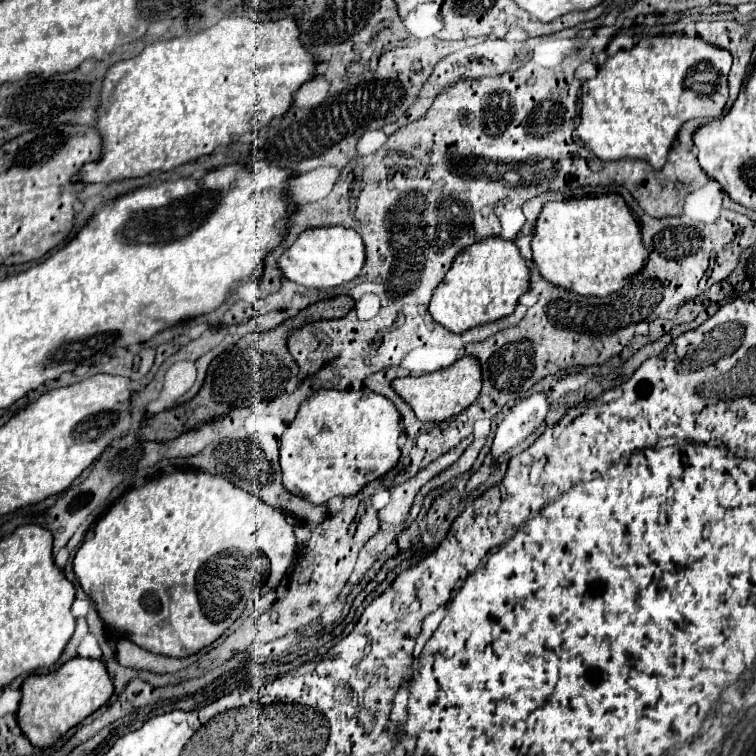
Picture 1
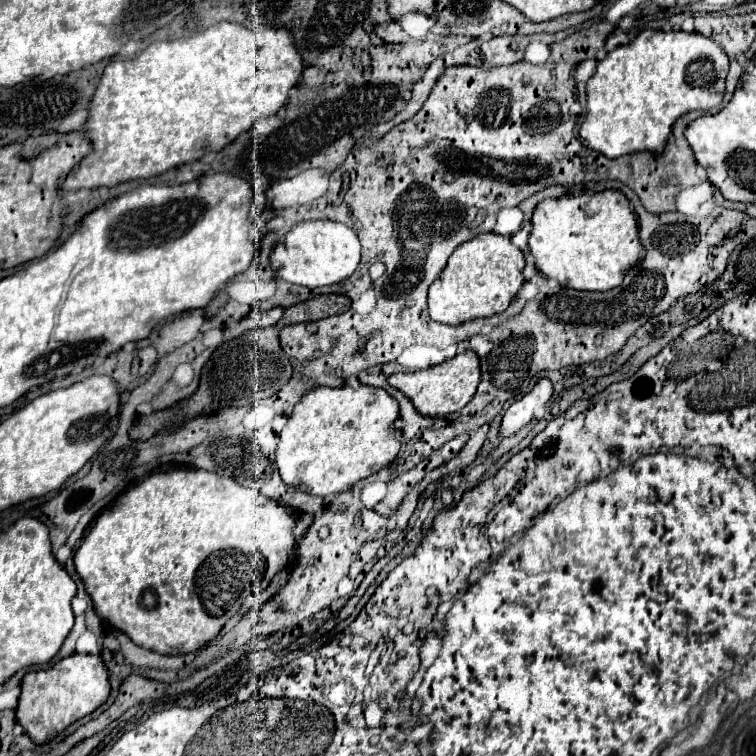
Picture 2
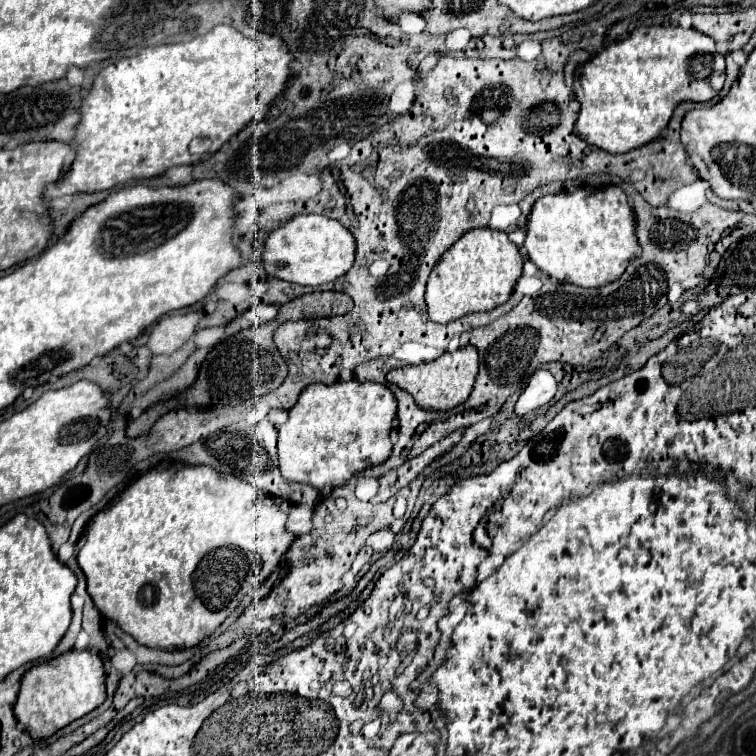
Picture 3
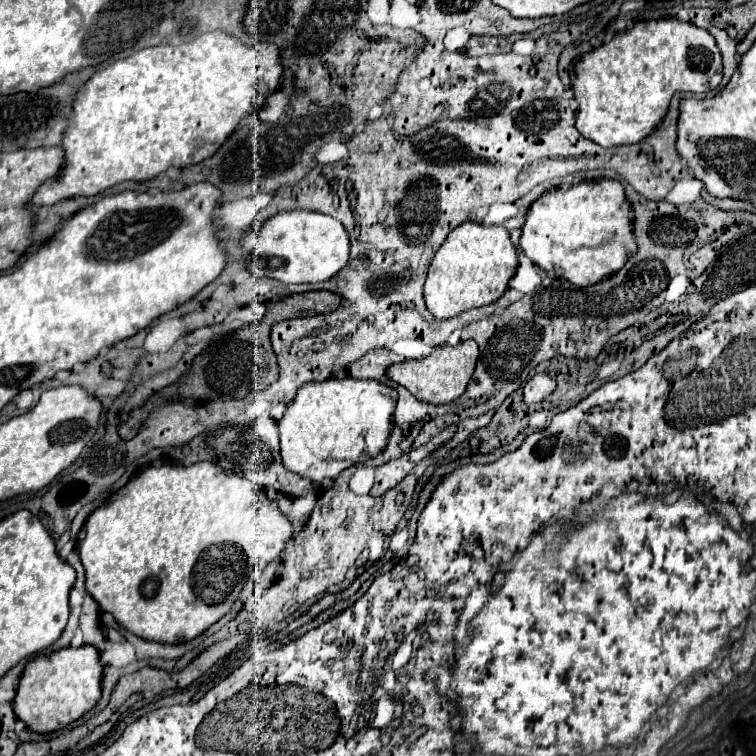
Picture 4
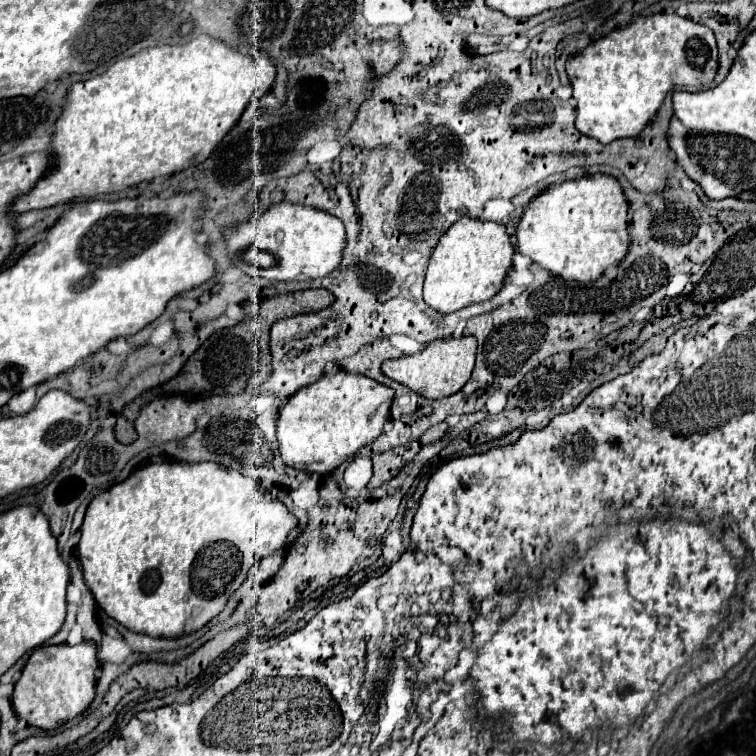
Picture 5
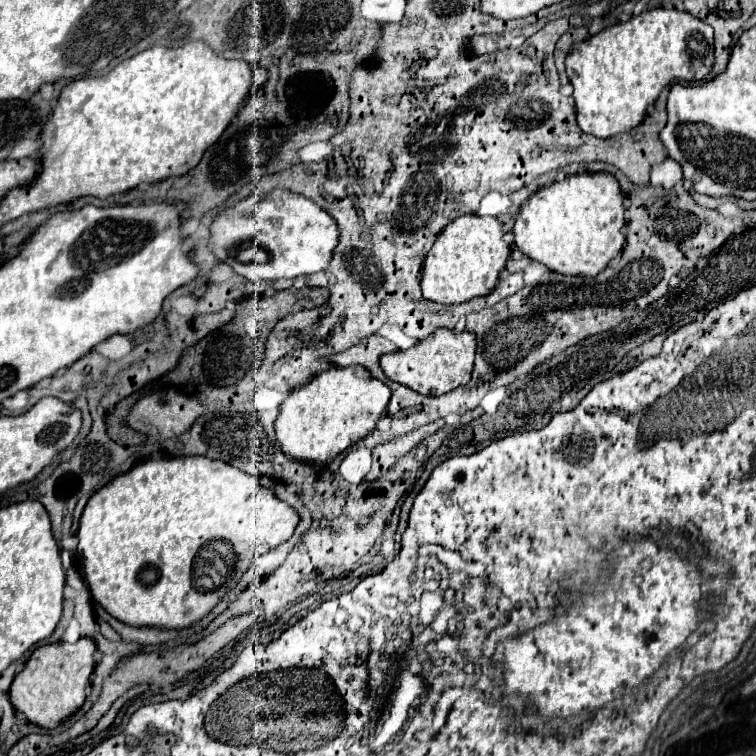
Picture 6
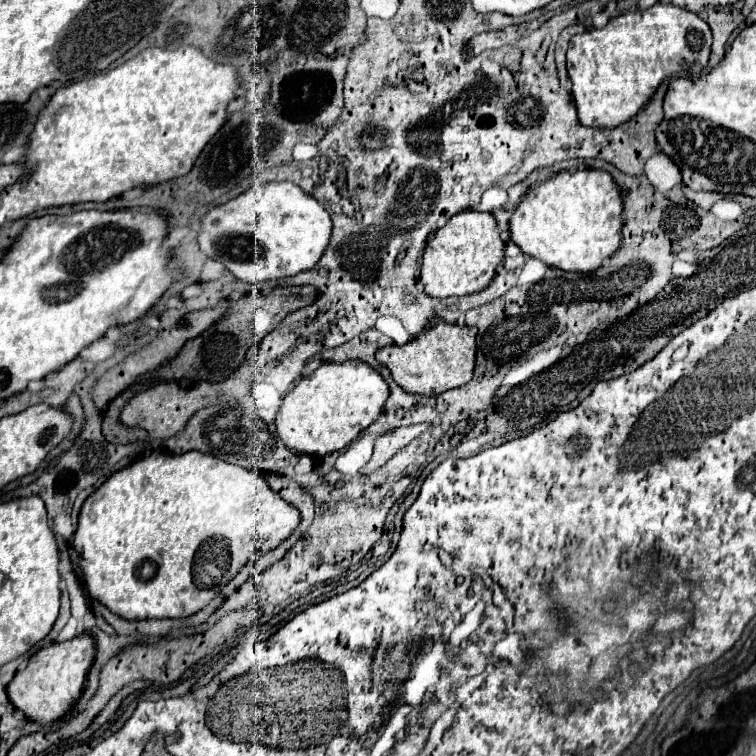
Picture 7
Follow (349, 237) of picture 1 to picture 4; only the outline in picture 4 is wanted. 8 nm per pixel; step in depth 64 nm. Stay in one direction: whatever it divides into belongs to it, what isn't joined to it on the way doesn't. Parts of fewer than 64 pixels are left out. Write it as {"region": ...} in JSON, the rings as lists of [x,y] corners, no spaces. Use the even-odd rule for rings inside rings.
{"region":[[[314,210],[276,212],[268,220],[260,222],[260,226],[254,226],[250,232],[246,232],[246,236],[240,240],[240,246],[246,254],[280,258],[280,268],[272,270],[264,266],[262,274],[284,284],[330,280],[340,268],[346,266],[350,254],[350,240],[342,222]]]}

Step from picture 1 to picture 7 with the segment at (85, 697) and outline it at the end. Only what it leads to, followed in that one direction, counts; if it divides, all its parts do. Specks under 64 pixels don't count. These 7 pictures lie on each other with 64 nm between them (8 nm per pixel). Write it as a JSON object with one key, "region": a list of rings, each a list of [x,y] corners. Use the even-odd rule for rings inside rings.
{"region":[[[80,634],[72,640],[56,642],[52,646],[38,650],[28,660],[26,668],[18,670],[12,682],[8,684],[10,702],[18,710],[22,710],[30,720],[50,726],[54,720],[64,716],[80,698],[88,668],[92,666],[92,656],[94,656],[94,638],[90,634]]]}

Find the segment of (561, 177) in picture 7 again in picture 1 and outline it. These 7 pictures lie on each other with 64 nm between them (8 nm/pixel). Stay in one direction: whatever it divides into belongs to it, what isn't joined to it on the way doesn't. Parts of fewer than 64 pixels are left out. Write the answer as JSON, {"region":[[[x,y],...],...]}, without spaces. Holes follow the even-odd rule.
{"region":[[[602,194],[594,198],[584,196],[562,202],[546,202],[542,206],[542,212],[538,214],[534,228],[532,258],[546,280],[582,296],[608,296],[612,292],[618,292],[624,284],[632,280],[636,272],[644,268],[648,260],[648,250],[642,244],[640,226],[632,216],[626,200],[620,194]]]}

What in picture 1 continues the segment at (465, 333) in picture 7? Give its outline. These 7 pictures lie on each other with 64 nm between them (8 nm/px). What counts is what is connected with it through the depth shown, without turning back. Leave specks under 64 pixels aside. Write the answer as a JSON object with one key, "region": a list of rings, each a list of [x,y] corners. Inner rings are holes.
{"region":[[[462,356],[448,368],[422,374],[422,376],[406,376],[406,378],[394,378],[392,380],[394,392],[398,392],[414,410],[414,414],[420,420],[432,420],[442,422],[456,414],[460,414],[464,408],[468,408],[480,394],[482,388],[482,376],[480,376],[480,362],[474,356]]]}

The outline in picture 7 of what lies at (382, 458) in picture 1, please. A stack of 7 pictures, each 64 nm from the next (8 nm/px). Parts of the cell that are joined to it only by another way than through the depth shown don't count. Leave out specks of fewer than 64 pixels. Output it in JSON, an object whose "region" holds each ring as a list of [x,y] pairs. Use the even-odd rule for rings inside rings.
{"region":[[[346,360],[344,364],[324,362],[310,376],[300,378],[284,396],[276,414],[276,430],[292,452],[322,458],[356,440],[378,418],[388,394],[388,384],[370,364],[362,360]]]}

